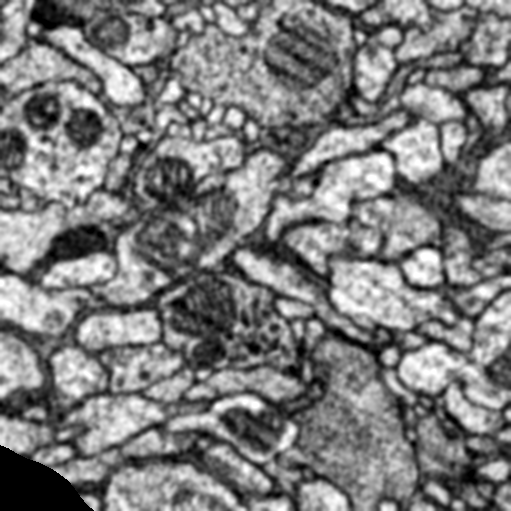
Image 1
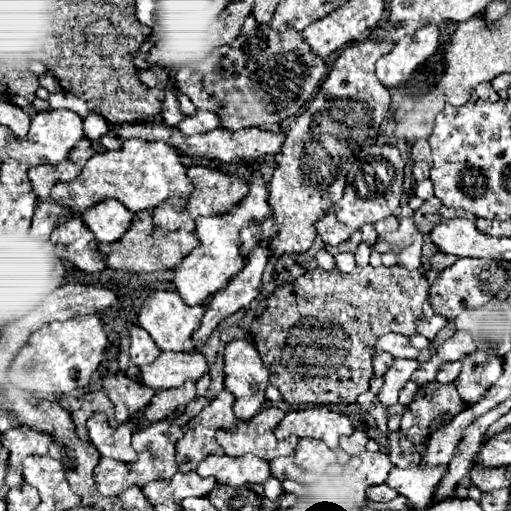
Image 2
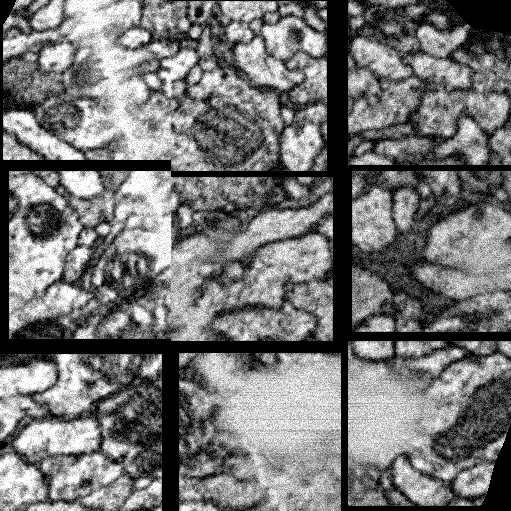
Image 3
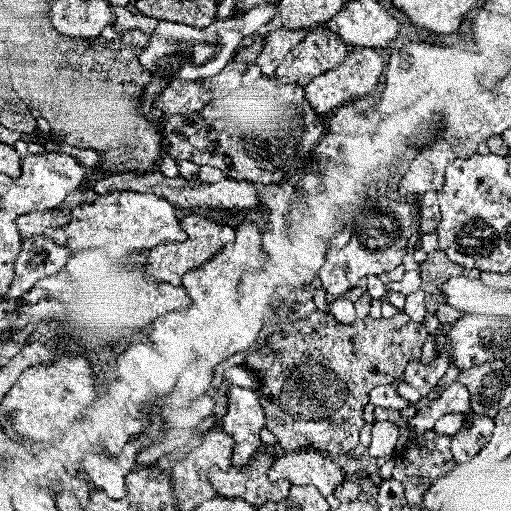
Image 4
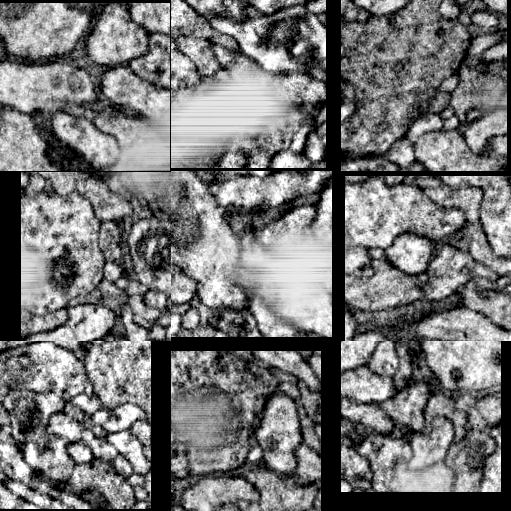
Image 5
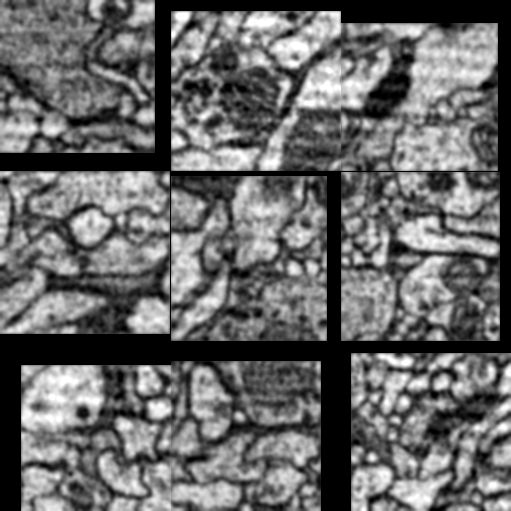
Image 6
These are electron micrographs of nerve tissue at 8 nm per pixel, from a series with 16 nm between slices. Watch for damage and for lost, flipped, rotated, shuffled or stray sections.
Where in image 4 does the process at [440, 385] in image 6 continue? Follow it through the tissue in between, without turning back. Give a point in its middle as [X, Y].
[451, 424]

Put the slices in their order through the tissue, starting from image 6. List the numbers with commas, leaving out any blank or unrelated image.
6, 5, 2, 1, 3, 4

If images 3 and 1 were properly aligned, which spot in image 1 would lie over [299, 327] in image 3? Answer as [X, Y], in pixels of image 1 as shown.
[365, 243]

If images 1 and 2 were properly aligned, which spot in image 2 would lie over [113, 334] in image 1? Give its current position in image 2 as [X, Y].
[348, 14]

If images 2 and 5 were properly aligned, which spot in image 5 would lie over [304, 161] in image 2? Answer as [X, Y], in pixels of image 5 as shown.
[196, 217]

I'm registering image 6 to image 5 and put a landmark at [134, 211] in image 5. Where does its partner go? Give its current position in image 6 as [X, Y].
[353, 155]

